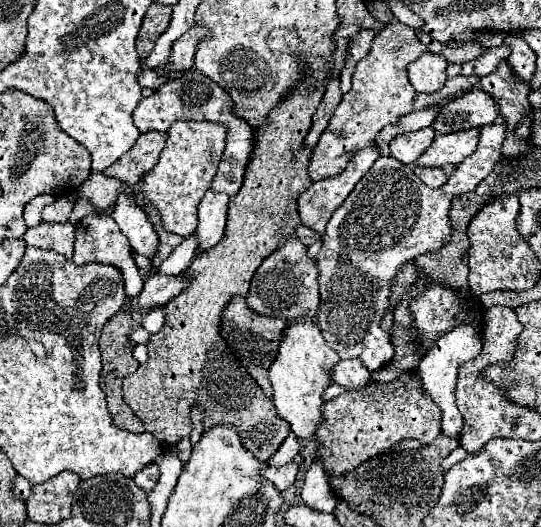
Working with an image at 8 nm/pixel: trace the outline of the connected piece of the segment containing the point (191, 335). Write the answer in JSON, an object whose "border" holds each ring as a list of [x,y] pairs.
{"border":[[[301,80],[301,84],[271,110],[267,122],[255,128],[253,154],[245,170],[243,186],[229,198],[225,236],[219,244],[195,256],[187,270],[191,278],[189,286],[165,304],[165,324],[147,344],[147,364],[141,364],[135,374],[127,376],[123,382],[123,400],[161,446],[175,446],[183,436],[191,434],[189,410],[195,402],[205,408],[205,430],[215,424],[235,426],[245,446],[253,450],[259,460],[269,460],[291,432],[289,424],[277,416],[273,402],[243,370],[241,362],[221,346],[219,322],[221,310],[231,296],[247,294],[251,276],[261,262],[301,224],[297,198],[311,186],[307,176],[311,148],[305,144],[305,136],[311,128],[311,116],[323,98],[325,84],[311,88],[311,82]]]}

